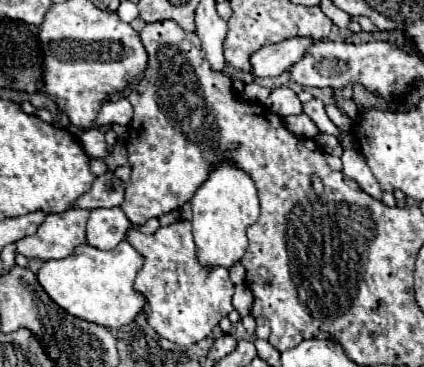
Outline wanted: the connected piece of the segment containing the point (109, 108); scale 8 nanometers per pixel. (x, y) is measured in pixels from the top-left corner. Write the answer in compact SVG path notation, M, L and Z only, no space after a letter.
M119 99L113 103L105 103L99 111L99 119L95 121L93 127L97 125L130 125L133 117L133 107L127 99Z

